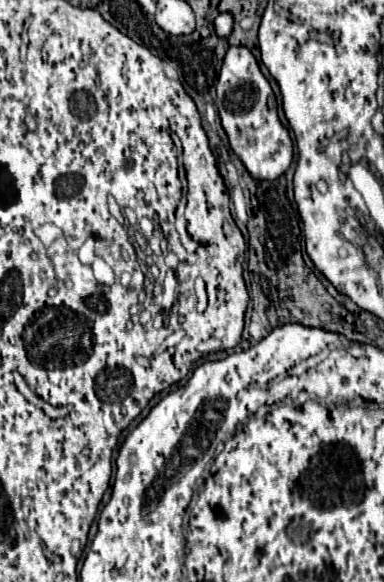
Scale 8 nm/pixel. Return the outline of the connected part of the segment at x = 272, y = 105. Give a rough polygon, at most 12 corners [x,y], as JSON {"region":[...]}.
{"region":[[250,49],[226,51],[214,105],[254,179],[294,159]]}

